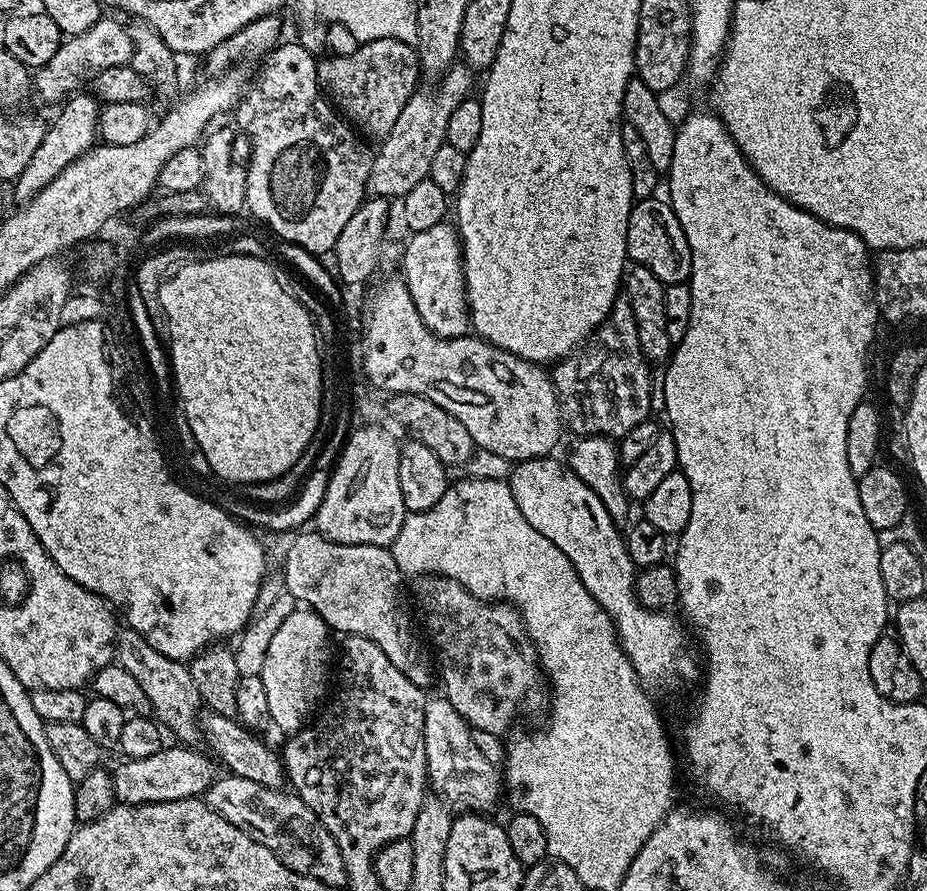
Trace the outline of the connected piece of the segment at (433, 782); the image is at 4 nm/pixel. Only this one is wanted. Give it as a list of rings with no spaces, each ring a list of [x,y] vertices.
[[[443,694],[429,695],[424,701],[424,745],[431,791],[453,813],[491,813],[491,808],[502,800],[501,771],[474,746],[472,729]]]

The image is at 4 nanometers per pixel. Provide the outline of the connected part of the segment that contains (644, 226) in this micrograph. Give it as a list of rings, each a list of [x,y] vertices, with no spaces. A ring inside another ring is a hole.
[[[664,198],[636,200],[630,210],[628,229],[628,258],[632,264],[641,264],[654,274],[664,285],[688,284],[692,278],[692,255],[690,242],[686,242],[686,234],[674,214],[671,204]]]

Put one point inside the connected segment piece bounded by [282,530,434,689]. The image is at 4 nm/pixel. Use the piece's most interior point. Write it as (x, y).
(358, 590)

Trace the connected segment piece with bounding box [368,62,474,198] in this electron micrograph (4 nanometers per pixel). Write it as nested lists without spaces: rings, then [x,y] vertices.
[[[457,62],[439,77],[440,92],[423,92],[417,90],[402,106],[402,114],[398,114],[398,122],[390,134],[379,141],[380,149],[375,149],[372,158],[372,169],[368,179],[368,188],[377,196],[385,198],[402,198],[406,190],[418,186],[418,182],[430,177],[430,162],[438,146],[446,143],[446,122],[450,122],[450,114],[454,114],[454,106],[466,99],[472,88],[473,69],[463,62]]]

